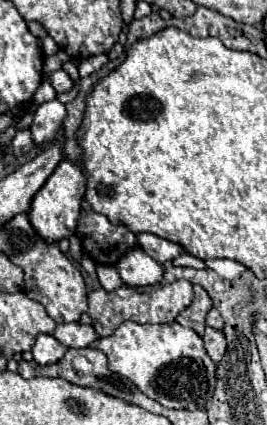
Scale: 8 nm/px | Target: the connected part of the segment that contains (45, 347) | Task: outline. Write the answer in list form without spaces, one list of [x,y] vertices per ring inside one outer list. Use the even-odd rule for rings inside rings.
[[[45,333],[37,335],[35,345],[31,349],[31,353],[39,365],[57,363],[65,355],[65,351],[67,351],[65,345],[61,345],[53,335],[45,335]]]

